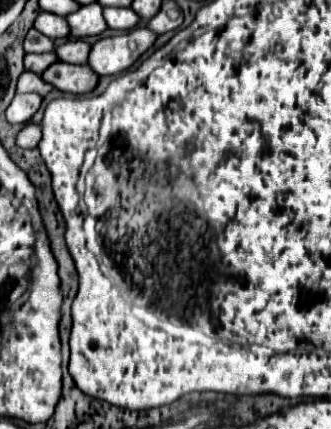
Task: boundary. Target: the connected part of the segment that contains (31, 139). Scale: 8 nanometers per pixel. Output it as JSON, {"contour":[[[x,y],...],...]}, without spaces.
{"contour":[[[26,124],[22,128],[22,132],[18,134],[18,138],[16,138],[16,144],[20,148],[36,148],[38,142],[40,142],[40,138],[42,138],[40,124]]]}

